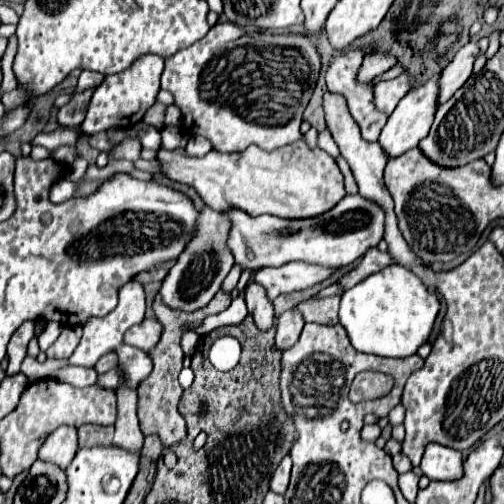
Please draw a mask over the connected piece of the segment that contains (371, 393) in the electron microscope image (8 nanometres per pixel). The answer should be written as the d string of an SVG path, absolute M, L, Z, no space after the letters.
M360 372L356 374L352 386L350 386L350 400L370 400L378 398L390 392L394 384L393 378L381 372Z

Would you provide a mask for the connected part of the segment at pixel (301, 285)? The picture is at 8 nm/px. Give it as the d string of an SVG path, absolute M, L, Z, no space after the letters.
M292 262L278 268L262 266L252 272L252 280L260 284L266 290L268 300L274 302L276 296L310 288L316 282L322 282L324 278L328 278L332 272L334 268L322 268L306 262Z

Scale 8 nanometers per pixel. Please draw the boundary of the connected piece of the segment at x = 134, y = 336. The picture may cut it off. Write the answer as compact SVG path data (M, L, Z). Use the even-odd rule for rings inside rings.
M146 318L140 326L134 326L126 336L124 336L124 342L126 344L132 344L132 346L138 346L142 350L152 350L158 340L160 340L160 332L162 332L162 326L158 320L150 320Z

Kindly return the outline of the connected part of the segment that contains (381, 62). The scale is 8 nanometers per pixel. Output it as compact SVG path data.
M391 54L366 55L359 70L357 80L365 82L382 74L396 64L396 59Z

